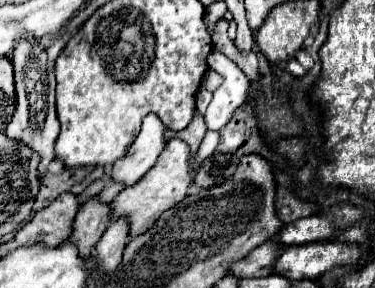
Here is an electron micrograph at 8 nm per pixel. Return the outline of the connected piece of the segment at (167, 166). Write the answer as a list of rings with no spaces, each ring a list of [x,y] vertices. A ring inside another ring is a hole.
[[[173,137],[169,141],[163,157],[159,157],[157,165],[153,169],[149,169],[135,185],[125,187],[113,199],[113,219],[129,213],[129,217],[133,217],[133,237],[145,233],[145,229],[149,229],[161,217],[161,213],[175,207],[179,201],[183,201],[187,197],[187,189],[191,187],[189,157],[191,157],[189,145],[185,141]]]

